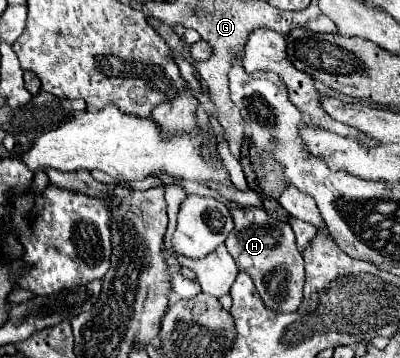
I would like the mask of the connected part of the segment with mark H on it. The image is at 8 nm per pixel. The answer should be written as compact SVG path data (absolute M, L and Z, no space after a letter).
M231 208L231 218L233 218L233 230L225 240L225 246L233 260L237 262L239 270L247 272L255 286L257 292L261 294L263 302L271 310L279 312L295 312L299 310L303 302L303 280L305 280L305 270L303 270L303 256L299 254L295 246L295 234L287 222L279 222L263 208Z

